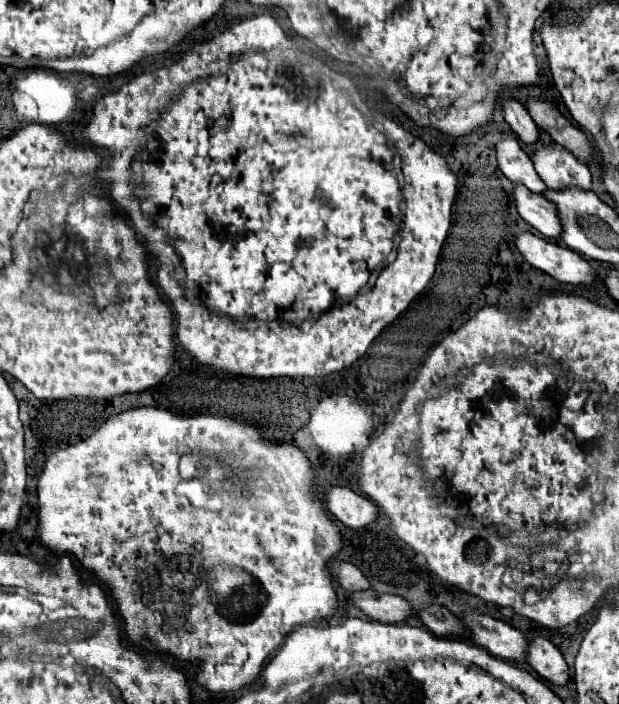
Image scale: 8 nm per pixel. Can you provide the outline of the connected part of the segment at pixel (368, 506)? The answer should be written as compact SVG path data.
M330 486L326 490L326 508L348 528L362 528L376 520L378 508L372 500L352 492L344 486Z

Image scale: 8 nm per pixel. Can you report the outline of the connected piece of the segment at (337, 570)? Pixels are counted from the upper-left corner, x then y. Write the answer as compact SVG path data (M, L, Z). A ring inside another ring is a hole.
M332 562L332 574L338 578L340 586L344 590L368 590L370 582L364 578L364 574L350 562Z

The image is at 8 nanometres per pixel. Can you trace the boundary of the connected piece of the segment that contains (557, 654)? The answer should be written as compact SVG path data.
M542 636L532 638L526 646L526 660L544 680L552 684L562 686L570 678L562 652L548 638L542 638Z

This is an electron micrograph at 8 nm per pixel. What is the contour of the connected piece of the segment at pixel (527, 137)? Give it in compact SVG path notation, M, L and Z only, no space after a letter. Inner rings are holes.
M508 98L502 104L504 110L504 120L510 124L510 128L516 132L516 136L526 142L526 144L534 144L538 140L538 126L534 124L534 120L530 118L528 110L518 102Z

